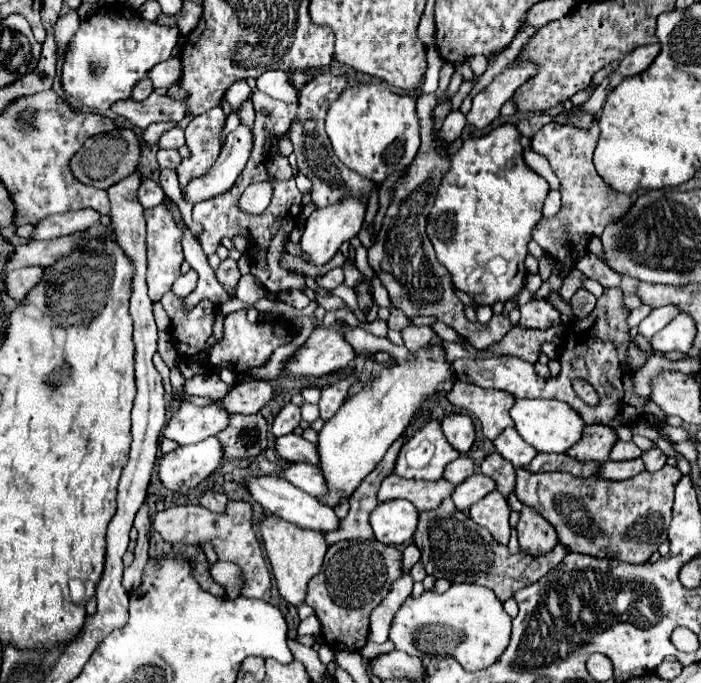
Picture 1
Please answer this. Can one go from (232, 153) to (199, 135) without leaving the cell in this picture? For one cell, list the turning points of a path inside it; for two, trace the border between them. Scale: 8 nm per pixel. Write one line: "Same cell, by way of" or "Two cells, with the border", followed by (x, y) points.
Two cells, with the border (184, 191), (191, 180), (200, 178), (210, 172), (212, 165), (219, 157), (222, 147)

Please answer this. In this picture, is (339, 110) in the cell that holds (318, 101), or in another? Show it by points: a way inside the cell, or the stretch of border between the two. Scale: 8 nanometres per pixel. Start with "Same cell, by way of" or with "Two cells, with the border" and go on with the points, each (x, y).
Two cells, with the border (350, 83), (341, 92), (339, 98), (329, 106), (325, 118), (325, 128), (337, 158), (347, 168), (357, 172), (363, 178), (368, 178), (373, 183)

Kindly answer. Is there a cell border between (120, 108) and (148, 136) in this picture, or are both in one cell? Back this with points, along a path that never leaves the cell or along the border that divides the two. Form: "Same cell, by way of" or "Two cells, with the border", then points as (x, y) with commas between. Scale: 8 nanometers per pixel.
Two cells, with the border (139, 131), (146, 130), (151, 124), (154, 123), (168, 121), (175, 121), (177, 123)

